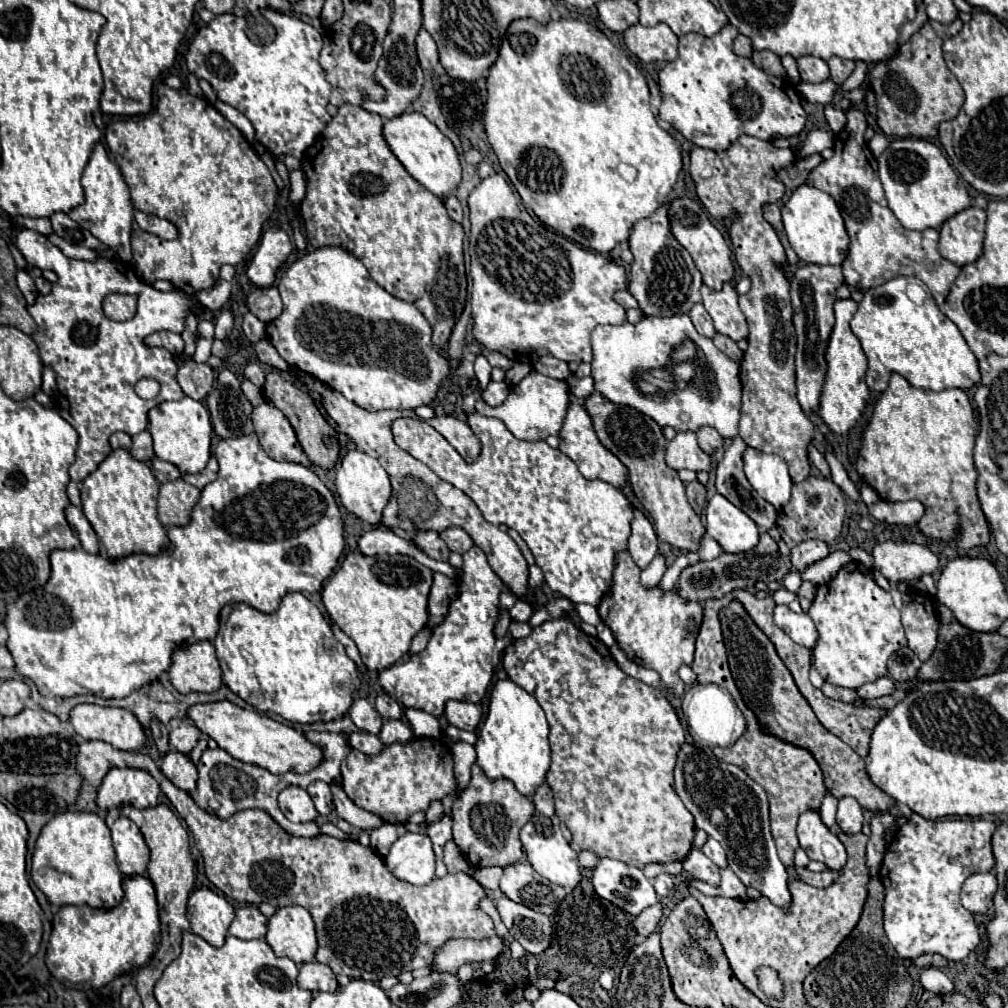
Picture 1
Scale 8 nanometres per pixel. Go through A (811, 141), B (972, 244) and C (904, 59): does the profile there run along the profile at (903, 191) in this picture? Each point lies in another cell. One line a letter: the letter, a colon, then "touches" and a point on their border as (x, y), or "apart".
A: apart
B: touches (954, 214)
C: touches (913, 137)

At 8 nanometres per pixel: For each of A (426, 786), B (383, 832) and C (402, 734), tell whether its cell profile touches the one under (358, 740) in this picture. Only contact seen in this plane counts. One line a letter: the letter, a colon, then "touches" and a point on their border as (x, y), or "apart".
A: touches (366, 754)
B: apart
C: touches (380, 740)

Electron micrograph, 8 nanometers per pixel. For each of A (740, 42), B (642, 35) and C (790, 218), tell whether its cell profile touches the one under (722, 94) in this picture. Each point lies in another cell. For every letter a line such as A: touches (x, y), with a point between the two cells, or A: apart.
A: touches (734, 51)
B: touches (677, 52)
C: apart

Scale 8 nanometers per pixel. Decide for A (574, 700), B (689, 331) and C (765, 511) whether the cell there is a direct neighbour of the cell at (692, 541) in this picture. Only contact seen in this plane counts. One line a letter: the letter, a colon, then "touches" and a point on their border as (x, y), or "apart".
A: apart
B: touches (630, 407)
C: apart

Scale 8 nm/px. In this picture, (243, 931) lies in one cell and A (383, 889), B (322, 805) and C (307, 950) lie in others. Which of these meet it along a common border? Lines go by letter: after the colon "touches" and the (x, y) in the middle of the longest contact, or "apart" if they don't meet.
A: touches (248, 904)
B: apart
C: touches (266, 928)

